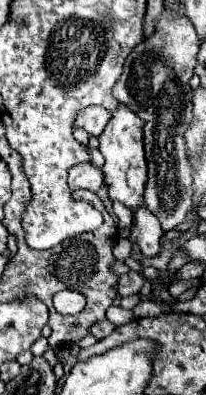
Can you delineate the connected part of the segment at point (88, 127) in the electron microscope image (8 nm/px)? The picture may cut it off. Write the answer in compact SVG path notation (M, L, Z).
M88 106L80 110L74 128L83 128L89 135L100 136L108 123L110 112L101 106Z

